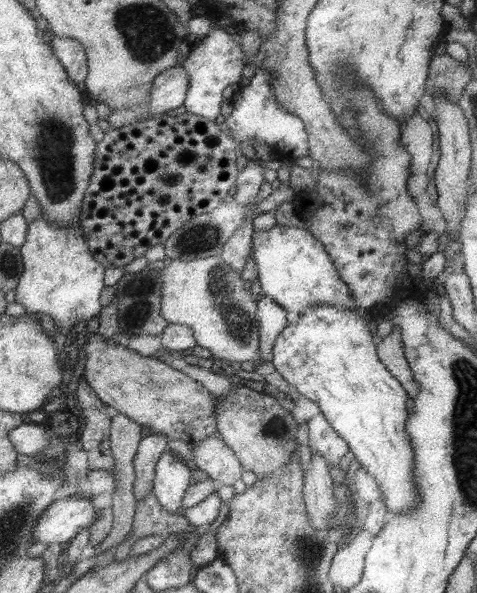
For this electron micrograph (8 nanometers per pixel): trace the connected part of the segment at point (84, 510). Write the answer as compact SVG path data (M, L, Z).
M62 498L49 504L34 529L34 544L70 542L80 531L91 527L97 508L91 498Z

